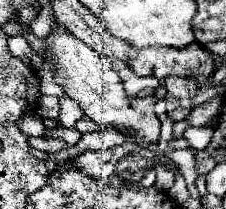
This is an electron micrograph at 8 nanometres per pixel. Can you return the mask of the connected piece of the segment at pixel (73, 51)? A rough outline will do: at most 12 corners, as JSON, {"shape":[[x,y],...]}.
{"shape":[[71,33],[23,37],[57,57],[55,81],[101,129],[158,143],[153,111],[129,109],[107,59]]}

